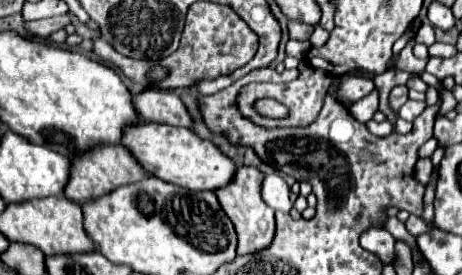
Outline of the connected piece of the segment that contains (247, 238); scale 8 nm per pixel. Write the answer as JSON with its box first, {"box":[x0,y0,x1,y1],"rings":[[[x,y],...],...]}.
{"box":[214,166,274,254],"rings":[[[242,166],[236,168],[236,174],[228,186],[222,186],[220,190],[214,190],[222,210],[226,216],[232,220],[236,234],[238,234],[238,254],[252,254],[268,246],[274,238],[274,210],[266,206],[266,202],[260,196],[260,186],[262,186],[262,174],[256,168]]]}

